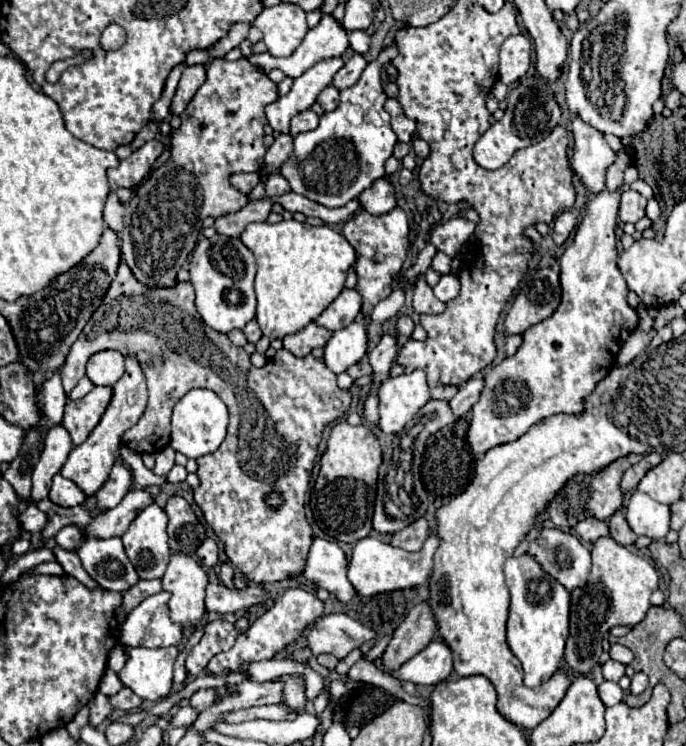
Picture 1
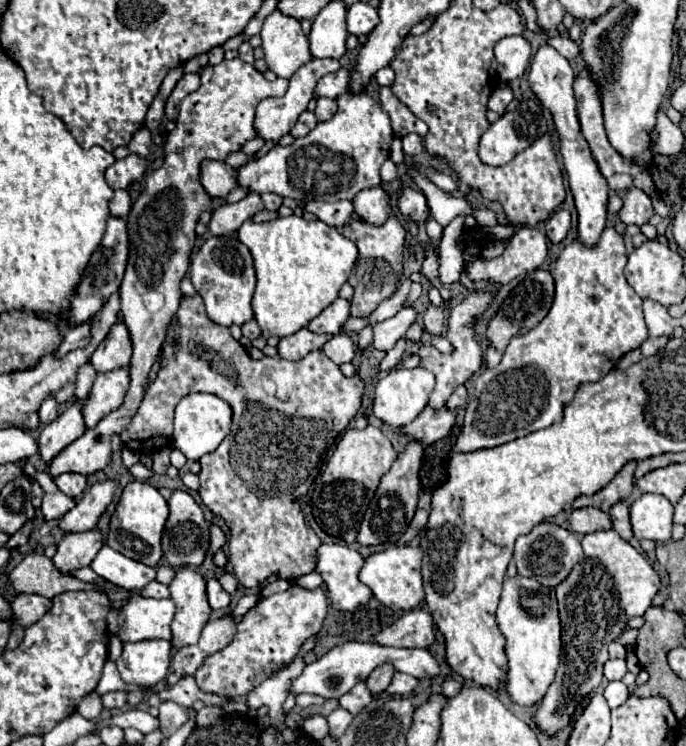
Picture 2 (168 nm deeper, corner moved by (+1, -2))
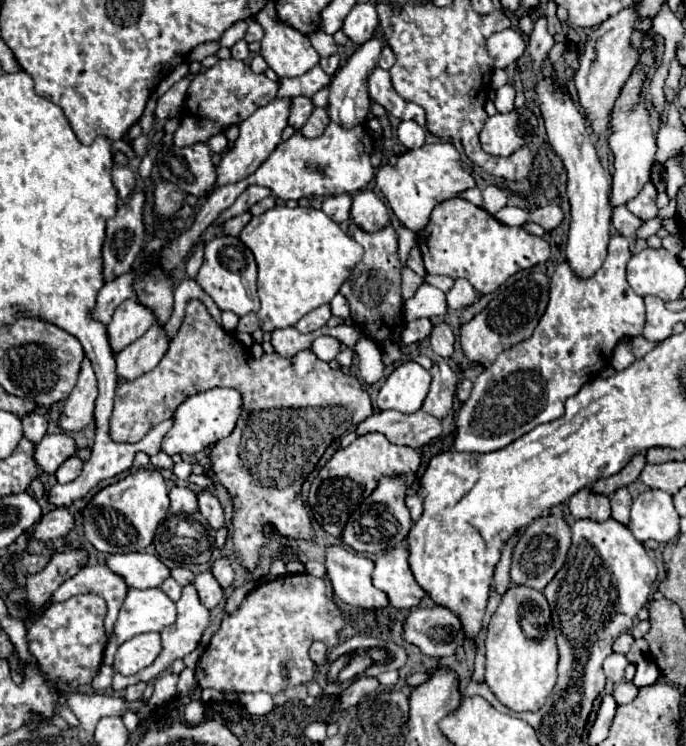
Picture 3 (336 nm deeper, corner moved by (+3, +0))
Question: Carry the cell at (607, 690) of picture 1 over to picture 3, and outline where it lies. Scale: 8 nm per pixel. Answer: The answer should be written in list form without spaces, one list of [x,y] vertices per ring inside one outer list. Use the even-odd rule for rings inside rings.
[[[621,681],[615,691],[613,691],[613,697],[617,701],[617,705],[625,705],[625,703],[631,703],[635,697],[637,697],[639,689],[631,683],[631,681]]]

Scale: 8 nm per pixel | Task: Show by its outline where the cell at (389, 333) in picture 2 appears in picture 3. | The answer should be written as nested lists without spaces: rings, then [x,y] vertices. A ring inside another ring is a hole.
[[[423,283],[417,289],[417,293],[405,301],[405,307],[403,307],[407,321],[419,319],[419,317],[441,317],[445,315],[445,311],[447,311],[445,293],[429,283]]]

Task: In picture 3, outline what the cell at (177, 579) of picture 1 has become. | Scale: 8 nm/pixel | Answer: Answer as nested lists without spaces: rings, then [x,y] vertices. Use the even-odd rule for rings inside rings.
[[[193,585],[183,587],[183,595],[181,595],[181,599],[177,601],[177,621],[175,621],[173,625],[167,625],[167,627],[161,631],[163,651],[159,653],[159,657],[153,661],[151,667],[139,671],[139,673],[133,675],[133,677],[125,677],[125,675],[115,673],[115,675],[113,675],[113,685],[111,685],[111,687],[113,687],[115,691],[123,691],[127,685],[133,685],[133,683],[139,683],[139,681],[155,679],[155,677],[157,677],[159,673],[163,673],[175,659],[183,659],[185,655],[189,655],[189,653],[197,647],[197,643],[199,643],[199,639],[201,639],[201,633],[207,629],[207,625],[209,625],[209,611],[201,605],[195,587],[193,587]]]

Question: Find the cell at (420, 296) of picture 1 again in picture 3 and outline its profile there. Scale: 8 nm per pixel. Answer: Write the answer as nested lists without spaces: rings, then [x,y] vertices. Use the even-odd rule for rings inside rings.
[[[439,323],[439,325],[433,327],[431,347],[433,347],[435,355],[439,355],[443,359],[449,359],[453,355],[453,343],[455,343],[455,335],[449,329],[447,323]]]

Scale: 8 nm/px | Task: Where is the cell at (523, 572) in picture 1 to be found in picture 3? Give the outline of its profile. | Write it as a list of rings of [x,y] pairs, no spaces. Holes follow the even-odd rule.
[[[513,585],[503,595],[501,605],[497,607],[487,633],[487,671],[485,683],[511,711],[539,711],[547,701],[547,695],[553,691],[557,679],[557,645],[555,645],[555,631],[551,625],[551,609],[541,591],[531,587]],[[531,621],[537,631],[539,639],[529,639],[525,635],[523,623]]]

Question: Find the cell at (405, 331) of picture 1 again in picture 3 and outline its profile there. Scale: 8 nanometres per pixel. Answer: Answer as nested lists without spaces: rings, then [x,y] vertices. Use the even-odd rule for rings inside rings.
[[[415,319],[415,321],[409,321],[403,329],[403,341],[409,345],[409,343],[415,343],[415,341],[421,341],[425,337],[429,337],[431,333],[431,319]]]

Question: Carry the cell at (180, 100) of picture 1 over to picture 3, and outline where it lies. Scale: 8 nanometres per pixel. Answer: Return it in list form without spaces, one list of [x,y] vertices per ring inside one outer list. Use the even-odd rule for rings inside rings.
[[[183,77],[179,83],[175,83],[165,95],[161,95],[157,99],[157,107],[155,107],[155,117],[157,119],[169,119],[181,113],[183,109],[183,101],[185,101],[185,93],[189,87],[189,77]]]

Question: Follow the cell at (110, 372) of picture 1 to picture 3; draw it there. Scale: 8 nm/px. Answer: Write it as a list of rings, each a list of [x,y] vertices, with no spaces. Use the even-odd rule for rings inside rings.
[[[125,299],[113,313],[111,323],[107,325],[111,349],[117,353],[129,343],[137,341],[155,321],[155,313],[149,307],[143,307],[137,299]]]

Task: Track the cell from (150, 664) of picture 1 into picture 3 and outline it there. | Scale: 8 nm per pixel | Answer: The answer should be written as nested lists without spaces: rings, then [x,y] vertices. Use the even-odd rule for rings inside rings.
[[[159,633],[135,635],[129,641],[125,641],[123,645],[119,645],[113,667],[121,675],[135,675],[137,671],[149,667],[159,653],[161,653]]]

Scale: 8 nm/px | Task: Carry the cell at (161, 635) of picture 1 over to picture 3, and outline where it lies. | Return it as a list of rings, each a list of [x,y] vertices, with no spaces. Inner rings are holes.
[[[131,589],[119,609],[119,617],[113,627],[113,637],[109,639],[104,651],[103,663],[111,666],[119,645],[125,643],[127,639],[141,635],[141,633],[149,633],[149,631],[159,633],[163,627],[171,625],[173,621],[175,621],[175,603],[161,589],[143,589],[143,591]]]

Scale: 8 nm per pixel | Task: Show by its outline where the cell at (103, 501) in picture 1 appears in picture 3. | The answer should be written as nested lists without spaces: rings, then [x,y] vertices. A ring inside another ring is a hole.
[[[57,507],[43,515],[33,527],[33,539],[53,541],[65,537],[75,525],[75,515],[67,507]]]

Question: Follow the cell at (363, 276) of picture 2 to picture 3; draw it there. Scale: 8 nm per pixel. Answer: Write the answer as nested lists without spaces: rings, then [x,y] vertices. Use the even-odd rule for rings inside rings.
[[[349,225],[349,235],[359,245],[363,245],[365,255],[361,263],[353,269],[351,277],[343,283],[339,293],[349,301],[353,325],[359,327],[369,339],[373,339],[379,345],[383,363],[391,365],[419,347],[419,343],[405,345],[401,339],[405,319],[403,319],[403,295],[401,295],[401,263],[397,255],[397,233],[393,231],[391,225],[375,233],[365,233],[357,225]]]

